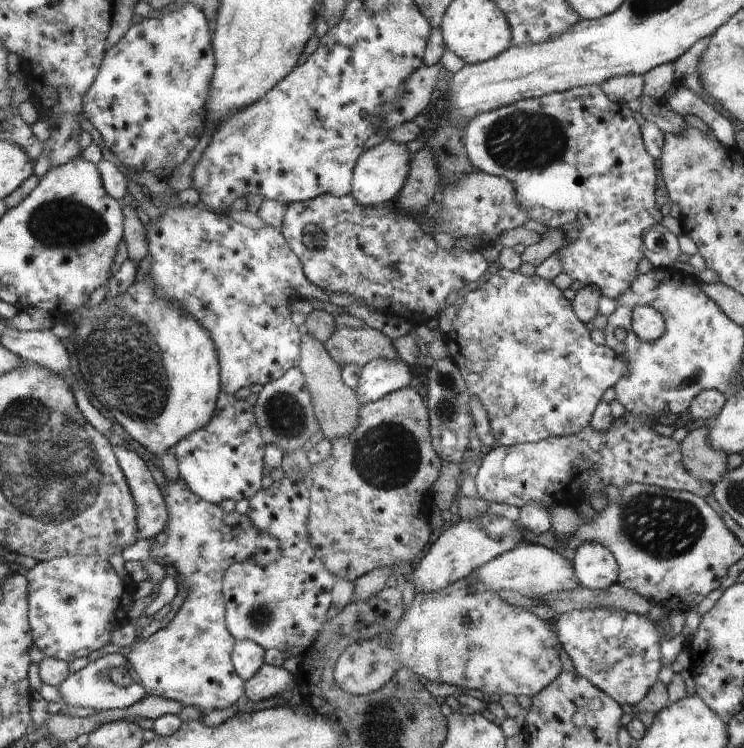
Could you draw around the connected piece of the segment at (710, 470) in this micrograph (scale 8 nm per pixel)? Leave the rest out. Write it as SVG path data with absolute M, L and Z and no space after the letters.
M712 421L706 422L701 428L690 431L686 435L682 441L682 460L692 476L716 484L722 480L726 472L728 456L710 446L708 432Z

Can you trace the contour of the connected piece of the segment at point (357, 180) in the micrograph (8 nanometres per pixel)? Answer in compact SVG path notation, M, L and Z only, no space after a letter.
M383 140L380 144L366 150L358 159L353 172L353 191L351 195L362 206L386 206L408 179L408 152L394 140Z

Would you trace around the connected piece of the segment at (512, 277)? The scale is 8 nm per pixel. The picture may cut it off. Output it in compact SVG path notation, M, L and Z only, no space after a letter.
M494 270L487 282L480 283L476 289L470 292L463 292L463 295L465 296L465 302L452 322L451 331L443 334L442 338L448 346L449 357L461 372L469 395L474 396L485 408L492 428L493 438L498 444L512 447L515 444L537 443L539 440L548 439L549 437L568 436L582 432L588 427L588 422L592 420L592 414L594 414L596 406L600 404L600 398L602 398L604 390L612 388L614 384L618 384L618 380L622 380L622 376L628 374L628 366L626 366L624 356L620 356L620 354L605 345L596 346L590 340L590 332L580 322L580 318L576 318L577 314L572 312L570 302L562 296L562 292L558 290L558 286L553 281L543 279L538 275L527 277L522 275L520 271Z

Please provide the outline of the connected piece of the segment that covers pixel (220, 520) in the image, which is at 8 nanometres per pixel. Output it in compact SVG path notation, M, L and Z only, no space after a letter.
M183 477L178 480L167 478L161 489L166 496L172 518L170 518L166 531L155 538L150 558L165 568L174 566L179 576L186 580L184 586L190 590L190 594L173 621L149 639L135 644L127 657L130 667L141 683L145 685L149 695L177 700L185 707L197 706L205 713L210 713L213 710L222 710L226 706L232 706L244 694L244 678L238 676L237 669L233 667L232 654L234 643L237 641L225 621L225 600L222 596L224 573L232 563L239 561L262 560L262 564L272 562L278 556L282 556L282 550L278 550L280 546L276 540L262 534L265 531L258 529L246 516L240 516L237 511L227 513L225 508L222 508L222 504L212 504L212 502L200 498Z

